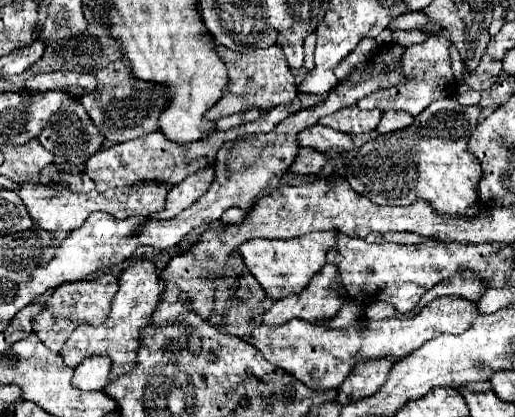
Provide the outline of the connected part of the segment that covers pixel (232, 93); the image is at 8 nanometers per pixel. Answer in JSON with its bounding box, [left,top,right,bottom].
[206,45,298,119]

